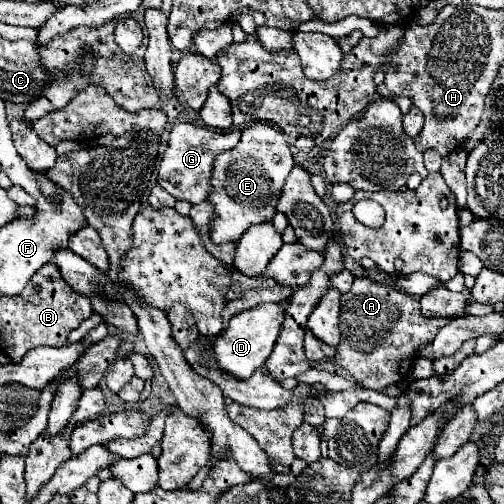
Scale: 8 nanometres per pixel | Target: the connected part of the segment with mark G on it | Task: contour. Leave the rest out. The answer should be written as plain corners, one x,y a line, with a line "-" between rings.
174,124
170,136
168,136
168,148
162,156
160,170
158,170
158,184
170,192
176,200
188,200
192,204
198,204
208,198
210,192
210,180
212,180
212,164
218,154
232,150
240,140
242,130
210,130
204,126
194,124

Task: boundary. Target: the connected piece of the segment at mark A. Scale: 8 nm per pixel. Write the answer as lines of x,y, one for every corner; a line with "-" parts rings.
354,278
350,292
342,294
340,302
342,340
336,346
334,362
364,388
378,392
384,392
388,384
406,380
414,362
414,348
418,348
418,344
428,344
438,334
438,328
448,324
448,318
422,318
416,298
390,284
368,278

